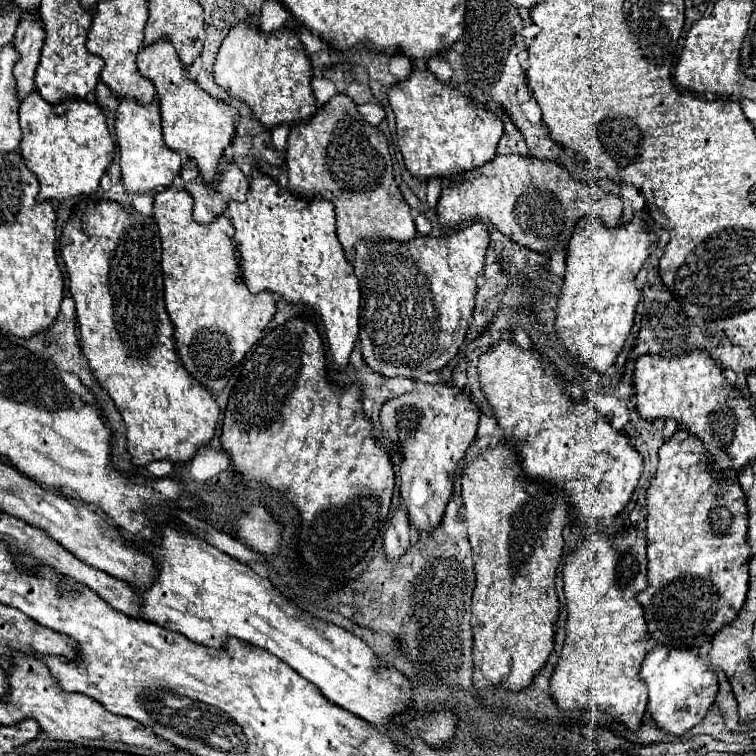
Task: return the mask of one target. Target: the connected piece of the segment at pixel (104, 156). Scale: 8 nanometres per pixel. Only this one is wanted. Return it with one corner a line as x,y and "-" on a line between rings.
31,92
21,100
19,118
23,130
19,150
27,166
39,178
39,200
65,200
97,192
99,180
115,154
105,114
97,102
71,98
59,104
49,104
39,92

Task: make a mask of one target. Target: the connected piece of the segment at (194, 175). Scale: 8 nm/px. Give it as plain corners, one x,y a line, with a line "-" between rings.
187,160
183,164
179,176
183,178
185,190
195,200
193,218
199,224
209,224
213,218
223,214
229,200
243,202
245,194
249,190
247,176
235,164
225,166
219,180
215,184
211,182
211,186
207,186
207,182
203,182
203,176
199,174
199,170
195,170
195,164
191,160

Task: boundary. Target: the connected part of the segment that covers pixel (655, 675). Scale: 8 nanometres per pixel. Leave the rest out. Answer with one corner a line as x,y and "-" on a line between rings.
653,646
647,652
641,666
641,680
649,688
649,714
661,730
673,736
681,736
689,728
699,724
715,702
719,690
717,672
709,664
705,664
695,650
673,646

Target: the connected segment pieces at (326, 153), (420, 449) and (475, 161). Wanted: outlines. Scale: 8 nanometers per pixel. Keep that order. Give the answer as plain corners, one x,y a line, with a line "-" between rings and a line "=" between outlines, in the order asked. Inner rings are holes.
335,94
309,122
301,122
291,126
287,138
287,168
289,168
289,190
303,196
321,196
335,204
337,214
337,238
349,260
355,258
355,242
361,238
371,240
397,240
409,242
415,238
415,222
411,218
411,210
395,182
393,162
389,154
387,140
383,132
369,122
363,120
355,102
345,94
=
415,382
411,392
383,404
381,424
383,436
403,454
399,492
403,504
407,506
409,518
419,532
429,532
443,518
453,492
455,466
461,462
477,434
479,406
461,388
=
415,66
413,72
403,82
395,82
389,90
389,104
397,118
397,140
399,140
401,154
405,158
409,172
419,180
429,180
433,176
449,178
459,172
479,168
485,162
489,162
497,152
495,148
503,134
501,118
497,118
495,112
487,110
485,106
475,106
473,110
471,104
463,98
463,94
453,84
437,80
429,68
-
477,112
485,112
485,120

